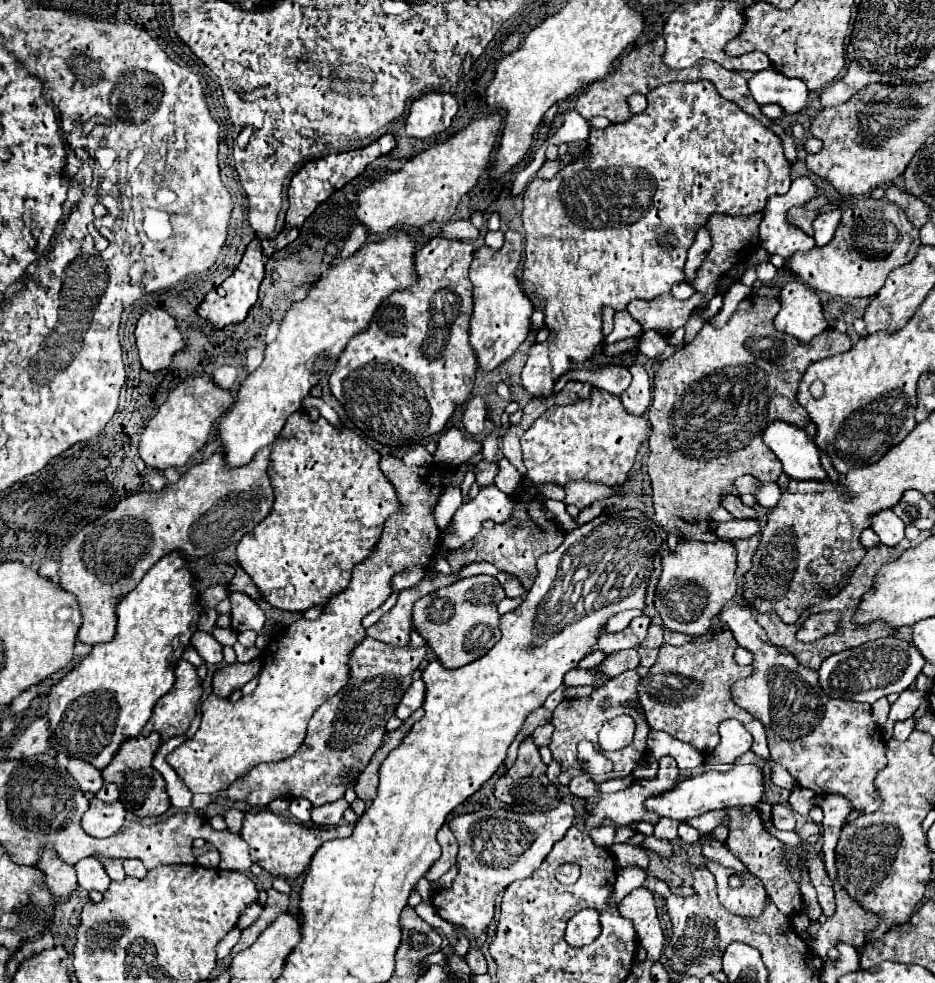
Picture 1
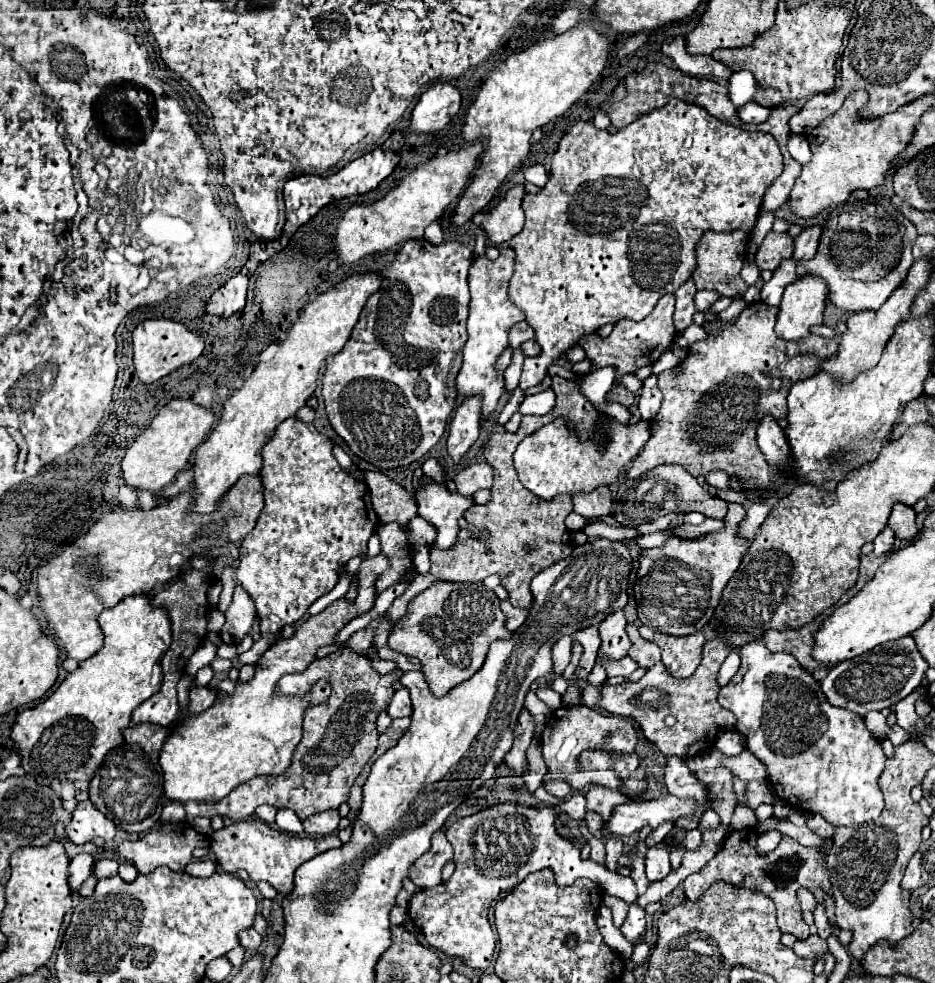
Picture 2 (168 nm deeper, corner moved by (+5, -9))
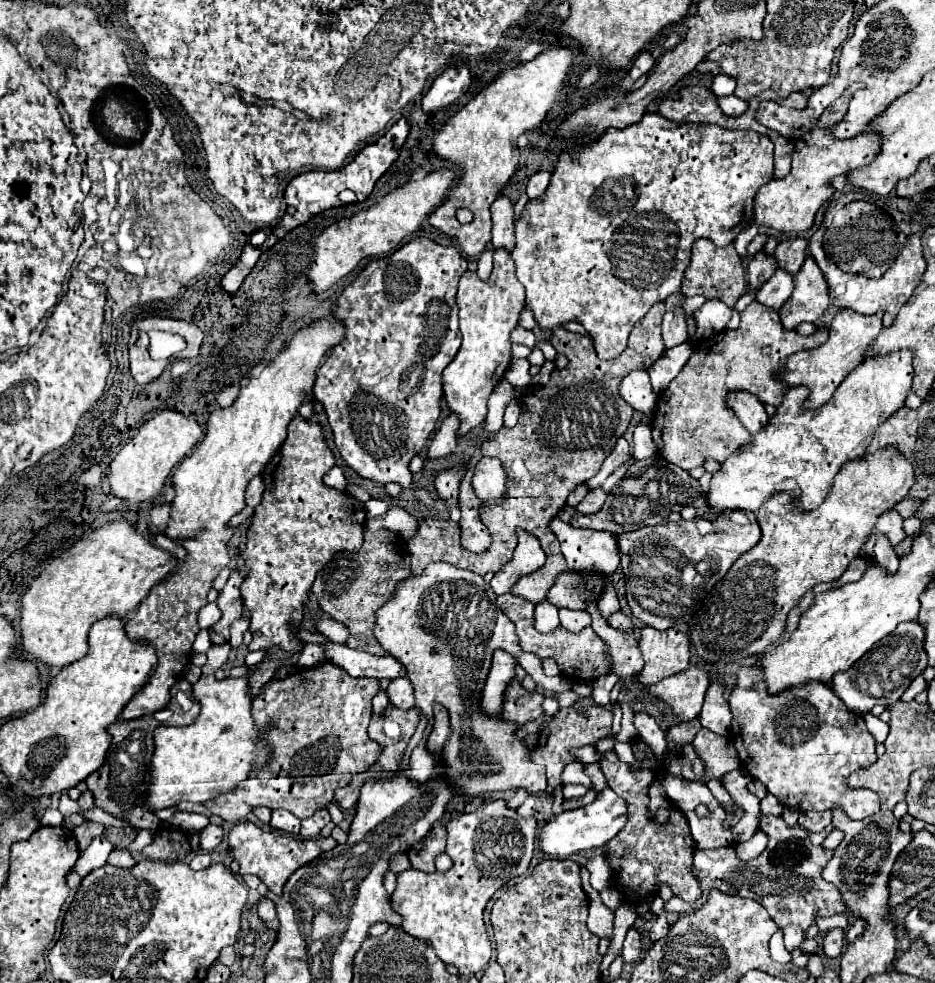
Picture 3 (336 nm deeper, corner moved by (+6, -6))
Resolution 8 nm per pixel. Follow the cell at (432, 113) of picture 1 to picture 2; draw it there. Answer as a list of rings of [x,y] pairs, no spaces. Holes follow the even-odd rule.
[[[433,84],[419,98],[413,110],[411,128],[415,132],[439,132],[459,112],[459,106],[461,106],[461,92],[457,86]]]

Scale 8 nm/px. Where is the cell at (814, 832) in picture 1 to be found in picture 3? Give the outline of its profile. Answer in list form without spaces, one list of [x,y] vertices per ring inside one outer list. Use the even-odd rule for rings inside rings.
[[[780,817],[780,827],[770,829],[770,847],[752,861],[738,859],[734,843],[717,849],[696,849],[692,859],[692,873],[700,881],[702,897],[690,903],[680,897],[672,897],[664,905],[664,909],[676,913],[696,911],[708,899],[708,891],[716,887],[722,893],[736,893],[740,897],[760,901],[760,905],[766,907],[772,921],[780,929],[788,925],[798,925],[802,931],[808,931],[808,927],[814,925],[816,917],[844,913],[844,901],[840,901],[838,889],[822,879],[822,869],[826,867],[830,857],[832,851],[824,847],[814,847],[802,827],[788,827]]]

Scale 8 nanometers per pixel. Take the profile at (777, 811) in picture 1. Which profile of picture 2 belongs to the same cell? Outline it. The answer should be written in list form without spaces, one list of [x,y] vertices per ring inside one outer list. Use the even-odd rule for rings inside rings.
[[[769,830],[769,832],[759,834],[759,838],[757,838],[757,854],[763,856],[763,854],[773,852],[777,848],[779,840],[781,840],[781,832],[777,832],[777,830]]]

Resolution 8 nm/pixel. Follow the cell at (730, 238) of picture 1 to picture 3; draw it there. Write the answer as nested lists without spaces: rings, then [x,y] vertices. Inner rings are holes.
[[[698,239],[692,245],[690,265],[688,265],[684,279],[682,279],[682,293],[684,295],[688,295],[688,297],[704,295],[706,299],[720,299],[728,307],[734,307],[736,301],[746,293],[746,287],[748,287],[746,271],[744,271],[740,255],[736,253],[732,243],[726,247],[716,247],[710,239]]]

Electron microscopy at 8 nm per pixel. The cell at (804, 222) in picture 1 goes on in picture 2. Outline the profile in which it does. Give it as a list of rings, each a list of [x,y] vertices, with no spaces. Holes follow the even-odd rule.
[[[769,232],[765,240],[761,242],[757,254],[755,254],[755,264],[759,270],[777,270],[779,262],[785,258],[791,258],[793,254],[793,238],[783,232]]]

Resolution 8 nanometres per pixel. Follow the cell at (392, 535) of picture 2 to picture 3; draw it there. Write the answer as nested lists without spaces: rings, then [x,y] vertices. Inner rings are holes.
[[[368,531],[364,533],[364,545],[358,553],[336,553],[336,557],[318,573],[316,583],[312,585],[312,593],[318,599],[320,607],[330,613],[330,617],[338,623],[344,623],[350,631],[348,647],[368,651],[374,655],[384,655],[386,651],[380,647],[374,637],[376,611],[392,599],[396,585],[410,577],[410,553],[406,541],[392,531]]]

